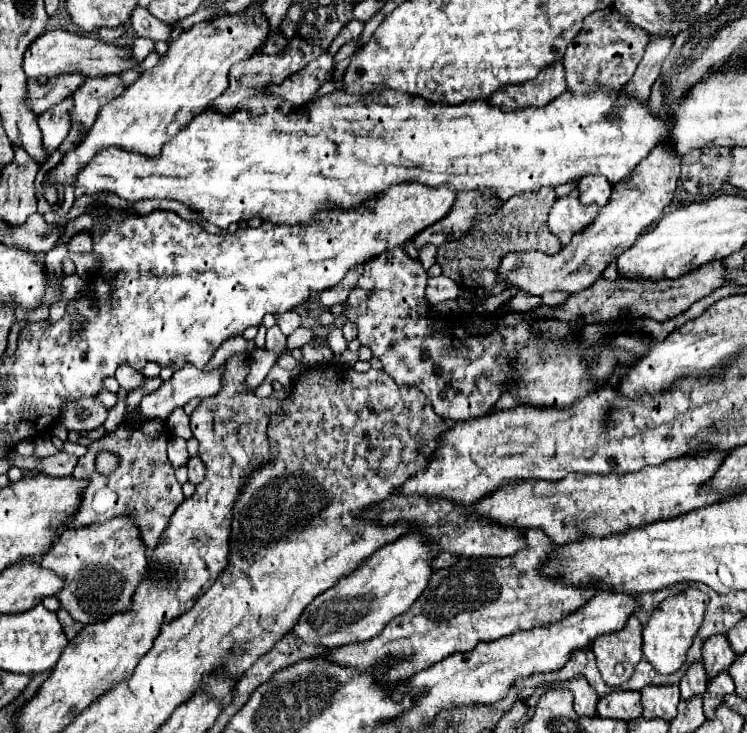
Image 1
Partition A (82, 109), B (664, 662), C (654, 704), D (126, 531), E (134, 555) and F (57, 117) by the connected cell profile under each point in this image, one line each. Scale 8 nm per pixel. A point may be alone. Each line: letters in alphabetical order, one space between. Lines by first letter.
A
B
C
D E
F

